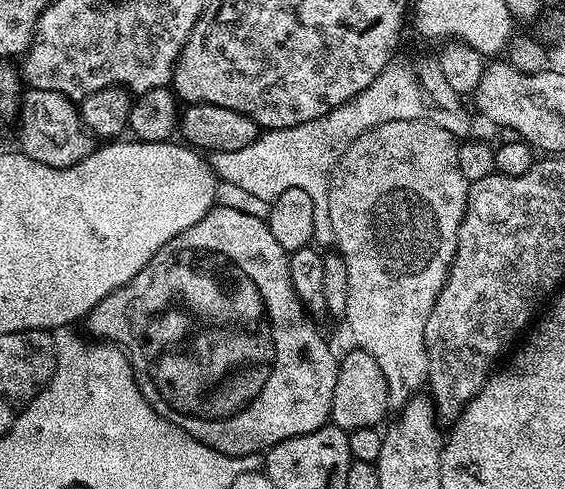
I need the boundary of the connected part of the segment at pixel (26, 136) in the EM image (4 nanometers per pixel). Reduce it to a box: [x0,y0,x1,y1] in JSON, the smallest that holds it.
[16,88,94,169]

